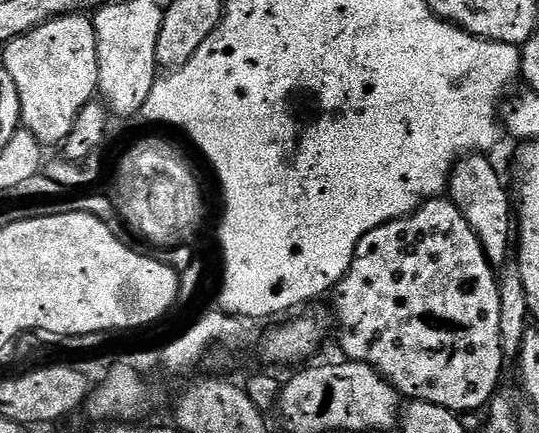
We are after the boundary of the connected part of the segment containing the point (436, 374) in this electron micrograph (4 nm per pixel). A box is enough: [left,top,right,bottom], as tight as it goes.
[332,198,504,414]

